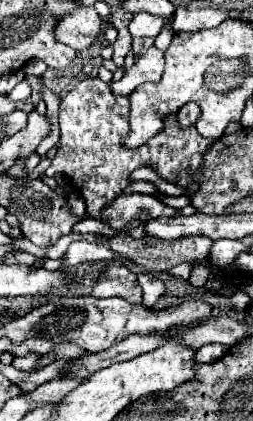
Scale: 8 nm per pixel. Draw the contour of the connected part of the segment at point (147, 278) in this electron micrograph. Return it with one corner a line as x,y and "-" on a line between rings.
138,273
138,283
144,291
144,305
150,309
162,295
164,295
164,283
154,277
152,273

